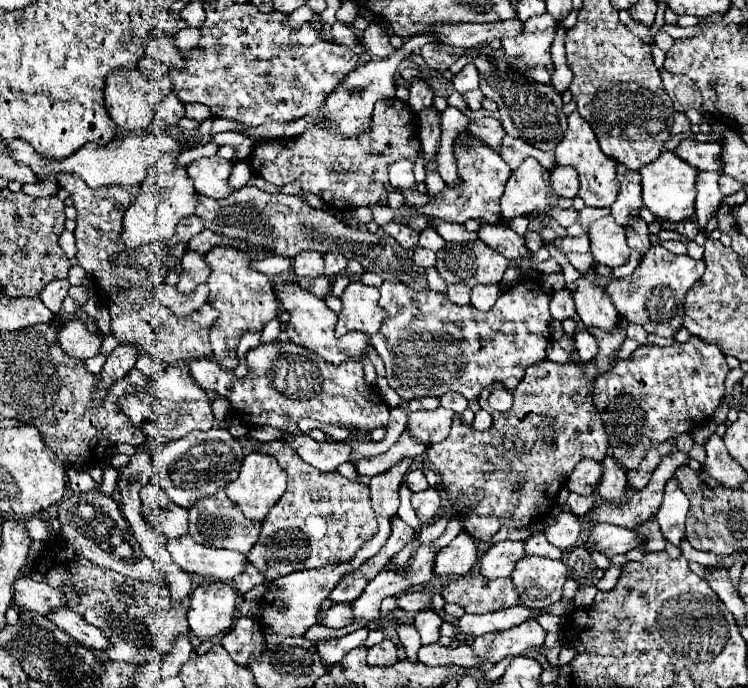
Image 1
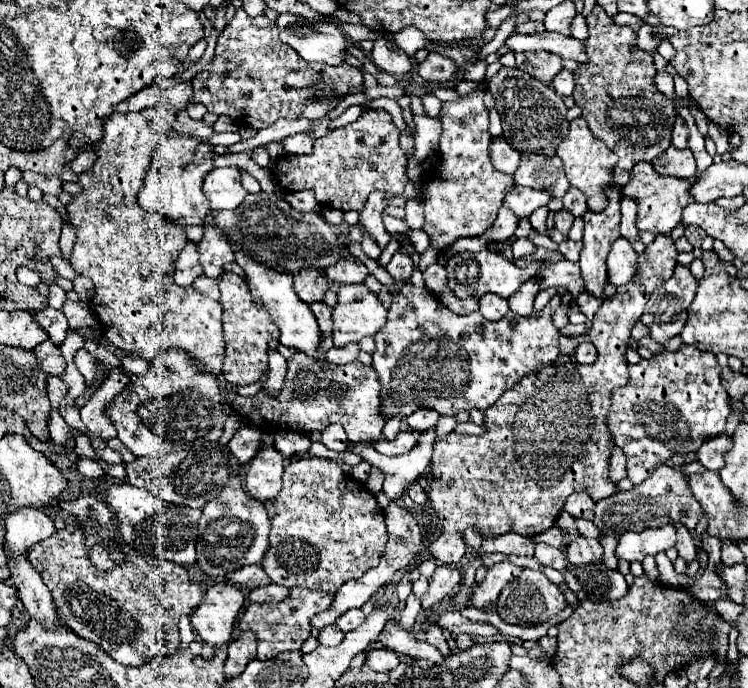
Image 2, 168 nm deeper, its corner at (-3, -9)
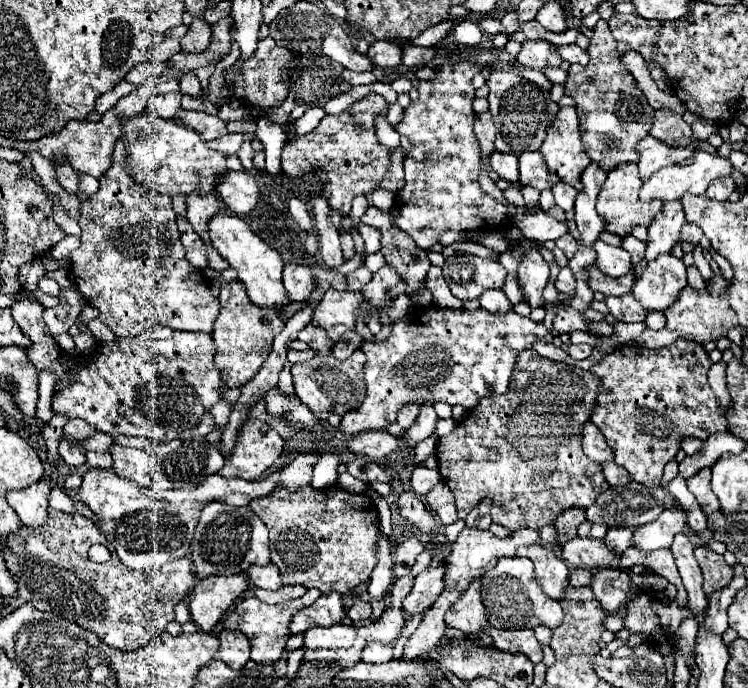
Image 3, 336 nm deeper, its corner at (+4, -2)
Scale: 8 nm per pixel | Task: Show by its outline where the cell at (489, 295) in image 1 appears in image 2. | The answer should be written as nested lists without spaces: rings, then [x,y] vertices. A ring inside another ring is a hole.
[[[484,295],[480,299],[480,313],[490,321],[498,321],[508,313],[508,301],[498,295]]]

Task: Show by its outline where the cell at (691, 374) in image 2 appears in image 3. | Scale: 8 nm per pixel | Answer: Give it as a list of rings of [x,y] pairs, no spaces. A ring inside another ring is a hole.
[[[683,338],[675,340],[675,342],[673,342],[671,346],[667,346],[667,348],[659,348],[659,352],[647,350],[647,348],[641,348],[641,346],[621,346],[621,348],[615,348],[615,350],[613,350],[611,354],[607,354],[599,364],[595,364],[595,366],[591,368],[591,372],[595,372],[595,374],[601,378],[601,390],[599,390],[599,396],[597,396],[597,406],[595,406],[593,414],[591,414],[591,422],[603,432],[605,440],[609,442],[609,446],[611,446],[611,450],[613,450],[613,454],[615,454],[615,464],[623,466],[635,482],[649,484],[649,486],[651,486],[651,484],[659,484],[659,480],[661,480],[661,476],[663,476],[665,464],[667,464],[669,460],[673,460],[675,454],[681,450],[681,440],[683,440],[683,438],[693,436],[693,438],[705,440],[705,438],[709,438],[713,432],[721,432],[721,430],[727,430],[727,428],[729,428],[729,424],[725,424],[723,410],[719,408],[717,398],[715,398],[713,390],[711,390],[709,384],[707,384],[707,372],[709,372],[709,368],[711,368],[711,360],[709,360],[707,350],[705,350],[701,344],[693,344],[693,342],[683,340]]]

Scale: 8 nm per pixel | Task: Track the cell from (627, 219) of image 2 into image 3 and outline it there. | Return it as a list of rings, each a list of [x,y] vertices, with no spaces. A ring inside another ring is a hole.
[[[629,234],[629,236],[621,238],[621,246],[631,254],[633,266],[643,260],[643,256],[645,256],[645,242],[641,242],[641,240],[637,240],[637,238],[633,238],[633,236]]]

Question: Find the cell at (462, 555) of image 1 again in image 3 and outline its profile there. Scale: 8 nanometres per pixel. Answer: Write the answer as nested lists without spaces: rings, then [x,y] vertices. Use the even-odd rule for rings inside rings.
[[[441,562],[431,564],[425,572],[415,576],[413,590],[405,596],[403,608],[409,614],[425,612],[427,608],[433,606],[437,596],[445,590],[445,566]]]

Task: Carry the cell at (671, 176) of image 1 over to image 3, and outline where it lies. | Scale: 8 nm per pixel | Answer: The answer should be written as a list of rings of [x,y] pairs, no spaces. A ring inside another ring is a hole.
[[[635,162],[619,164],[617,168],[611,168],[607,172],[607,180],[597,198],[597,212],[601,216],[605,216],[605,220],[607,220],[605,230],[609,230],[617,236],[627,236],[633,230],[633,226],[649,226],[655,220],[657,212],[661,212],[661,208],[663,208],[663,202],[661,200],[651,200],[651,202],[639,200],[641,184],[643,182],[639,178]]]

